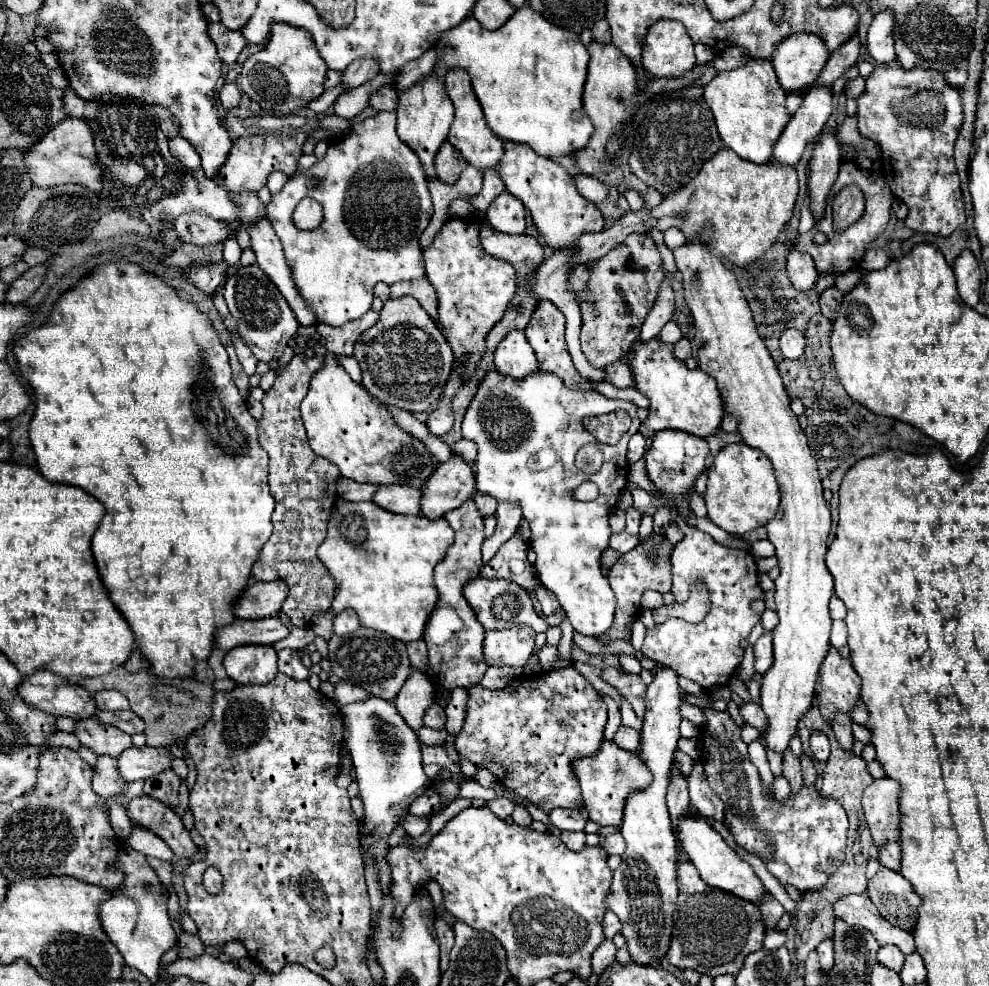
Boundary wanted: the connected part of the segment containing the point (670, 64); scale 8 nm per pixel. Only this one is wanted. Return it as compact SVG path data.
M660 20L648 28L642 44L642 66L654 78L678 78L696 66L694 42L684 24Z

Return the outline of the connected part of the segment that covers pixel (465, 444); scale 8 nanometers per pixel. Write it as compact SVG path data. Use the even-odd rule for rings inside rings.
M460 438L460 440L454 442L452 452L454 452L456 456L462 456L466 462L474 462L474 458L476 458L476 444L472 444L470 440Z

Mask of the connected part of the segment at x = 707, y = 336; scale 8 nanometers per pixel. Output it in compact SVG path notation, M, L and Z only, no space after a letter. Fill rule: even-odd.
M690 240L680 248L674 248L674 258L678 264L678 270L684 276L684 298L692 312L694 322L694 342L698 342L698 362L700 370L704 370L708 376L712 376L718 384L718 392L724 402L724 412L734 416L738 420L738 432L742 434L742 440L762 450L768 460L774 466L774 476L780 486L780 510L766 524L768 528L768 540L776 548L778 568L780 576L776 578L776 612L780 616L778 626L772 630L774 638L774 662L772 668L762 674L760 678L760 706L766 714L766 728L764 728L764 740L768 744L768 750L776 754L784 754L790 748L790 740L798 734L798 722L802 716L810 710L814 692L816 692L816 680L820 664L830 648L830 628L832 618L828 614L828 602L834 594L832 588L832 574L828 572L824 564L826 548L828 548L828 534L830 534L830 510L826 506L826 500L822 496L822 484L818 478L816 460L808 448L806 434L798 426L798 416L790 408L790 398L784 390L782 378L778 374L776 362L772 360L768 348L764 346L762 338L756 332L756 324L752 320L750 306L734 278L734 274L716 258L700 240Z

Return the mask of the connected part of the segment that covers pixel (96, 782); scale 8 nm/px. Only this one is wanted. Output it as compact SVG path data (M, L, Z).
M98 756L94 772L92 772L92 788L98 796L114 796L120 794L124 788L124 780L116 770L116 762L110 756Z

